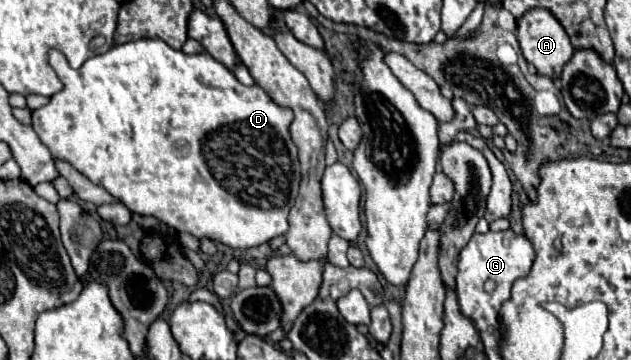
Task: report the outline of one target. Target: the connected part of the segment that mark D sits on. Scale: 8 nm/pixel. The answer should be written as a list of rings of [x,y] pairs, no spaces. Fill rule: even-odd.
[[[143,38],[137,42],[113,46],[109,52],[89,58],[79,70],[73,70],[59,50],[51,50],[49,64],[53,66],[59,80],[63,82],[63,90],[51,96],[49,104],[45,104],[39,110],[33,110],[33,130],[37,132],[41,142],[51,150],[53,158],[63,158],[71,162],[73,168],[77,168],[93,184],[103,186],[111,196],[119,198],[131,212],[155,216],[157,220],[175,228],[179,234],[187,232],[197,240],[209,238],[229,248],[247,250],[247,248],[261,246],[271,238],[287,232],[287,214],[295,204],[295,196],[299,192],[299,182],[301,182],[301,164],[297,158],[297,146],[293,144],[289,134],[289,126],[293,122],[293,110],[287,106],[275,104],[263,88],[259,88],[257,84],[243,86],[227,66],[223,66],[207,52],[189,56],[181,50],[173,50],[169,44],[165,44],[159,38]]]

